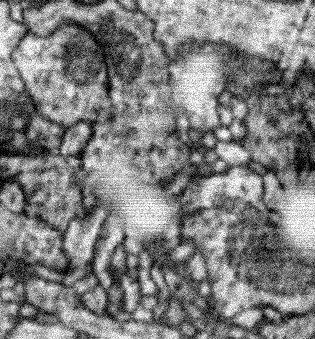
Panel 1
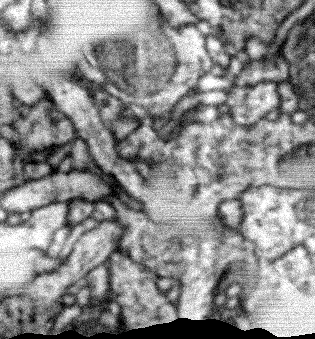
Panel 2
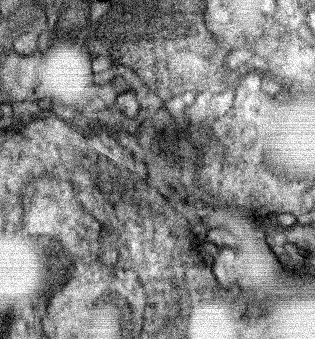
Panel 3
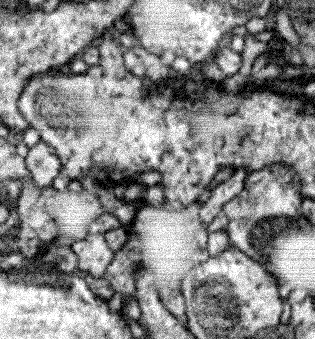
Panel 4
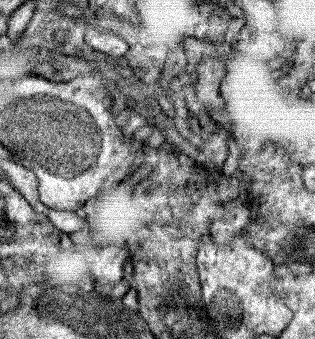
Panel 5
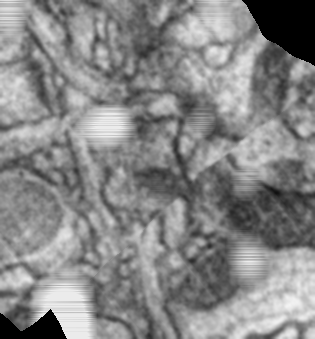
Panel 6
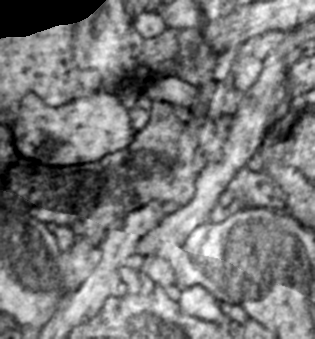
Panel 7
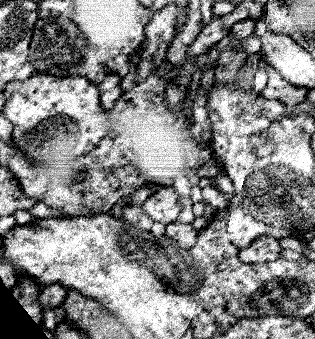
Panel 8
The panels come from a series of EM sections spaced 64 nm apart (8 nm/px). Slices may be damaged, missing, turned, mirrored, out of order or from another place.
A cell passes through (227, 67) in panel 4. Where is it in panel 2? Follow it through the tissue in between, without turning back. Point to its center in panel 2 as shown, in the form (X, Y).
(79, 210)

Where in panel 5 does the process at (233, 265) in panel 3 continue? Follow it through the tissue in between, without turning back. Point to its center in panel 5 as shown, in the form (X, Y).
(106, 254)

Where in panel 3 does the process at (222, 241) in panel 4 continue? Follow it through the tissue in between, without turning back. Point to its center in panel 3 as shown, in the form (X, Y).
(104, 253)

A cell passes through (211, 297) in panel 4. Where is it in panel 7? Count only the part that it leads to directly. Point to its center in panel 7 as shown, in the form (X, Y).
(97, 125)

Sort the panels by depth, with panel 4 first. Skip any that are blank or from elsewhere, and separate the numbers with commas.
4, 3, 8, 1, 5, 2, 6, 7

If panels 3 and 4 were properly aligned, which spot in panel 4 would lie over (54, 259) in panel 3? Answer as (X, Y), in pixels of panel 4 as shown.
(271, 239)

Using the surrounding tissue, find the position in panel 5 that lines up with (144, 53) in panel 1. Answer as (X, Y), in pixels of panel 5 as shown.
(162, 321)

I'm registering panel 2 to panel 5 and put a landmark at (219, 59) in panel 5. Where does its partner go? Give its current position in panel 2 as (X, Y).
(47, 196)

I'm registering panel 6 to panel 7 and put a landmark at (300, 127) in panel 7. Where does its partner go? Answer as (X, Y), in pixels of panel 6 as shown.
(34, 84)

